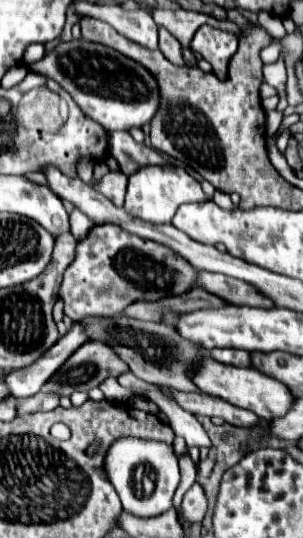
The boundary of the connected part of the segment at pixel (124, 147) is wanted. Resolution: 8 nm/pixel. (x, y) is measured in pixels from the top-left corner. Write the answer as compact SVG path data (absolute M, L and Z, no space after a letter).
M109 131L109 151L119 161L119 167L125 175L135 173L145 165L161 165L173 167L171 159L157 153L155 149L147 149L143 143L135 143L127 131Z

